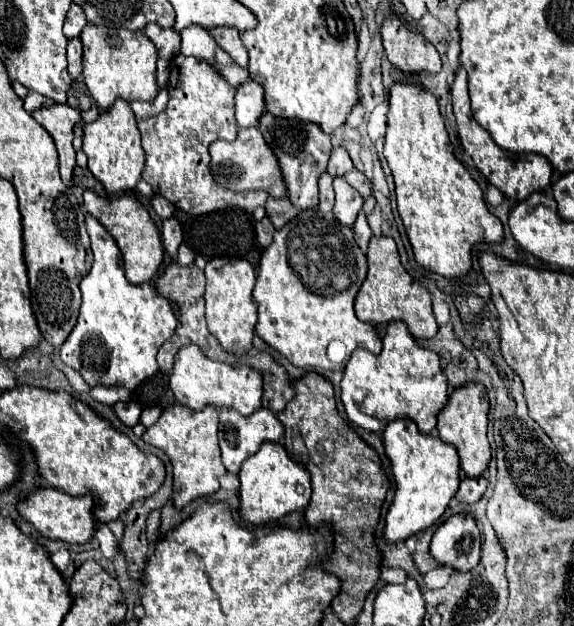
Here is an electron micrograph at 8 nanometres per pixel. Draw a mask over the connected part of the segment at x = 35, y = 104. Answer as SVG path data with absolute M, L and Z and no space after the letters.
M28 92L26 100L24 100L24 110L32 114L34 110L44 108L44 106L50 106L50 104L54 104L54 102L52 102L52 100L48 100L48 98L44 98L44 96L38 96L36 92Z

